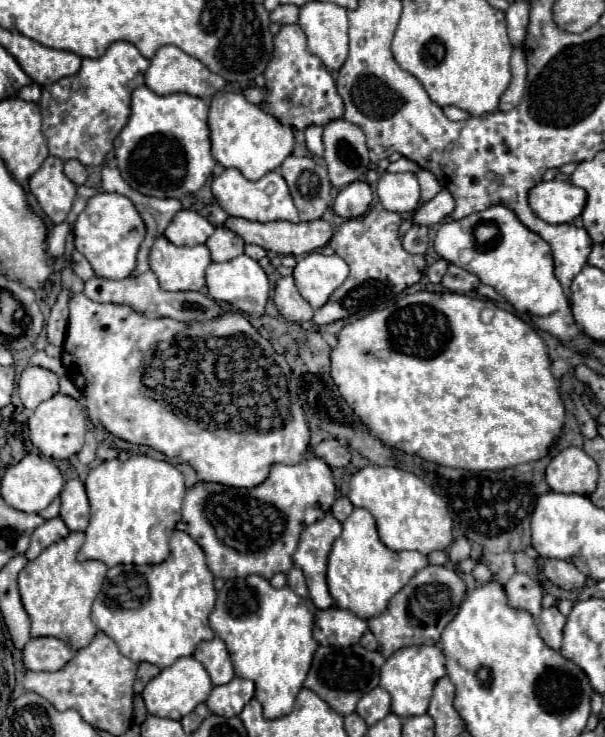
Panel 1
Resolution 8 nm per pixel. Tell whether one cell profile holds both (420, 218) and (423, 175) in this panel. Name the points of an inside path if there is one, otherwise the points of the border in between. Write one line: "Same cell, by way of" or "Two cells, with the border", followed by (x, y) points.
Two cells, with the border (420, 203), (428, 202), (429, 200), (431, 200), (431, 198), (434, 198), (437, 194), (439, 194), (439, 192), (441, 192), (441, 190), (444, 189)

